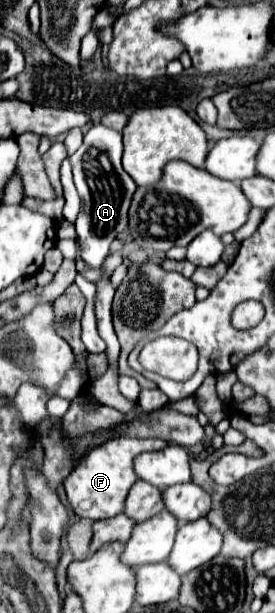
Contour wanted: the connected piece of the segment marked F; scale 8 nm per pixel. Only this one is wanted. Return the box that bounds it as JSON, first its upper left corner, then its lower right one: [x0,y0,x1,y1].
[65,437,167,521]

